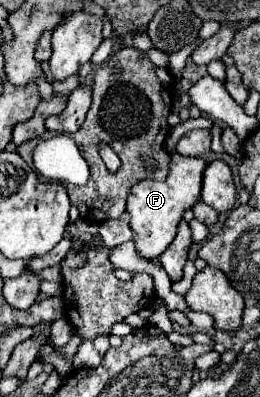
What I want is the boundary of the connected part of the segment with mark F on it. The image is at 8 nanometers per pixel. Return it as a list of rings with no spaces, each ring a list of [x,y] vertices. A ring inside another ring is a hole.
[[[172,154],[166,180],[140,180],[132,186],[126,200],[126,212],[130,214],[130,226],[136,234],[134,244],[142,258],[148,258],[148,260],[158,258],[174,240],[174,234],[178,230],[178,224],[184,212],[190,210],[200,200],[202,174],[206,166],[208,166],[208,160],[200,156],[186,158],[180,154]]]

